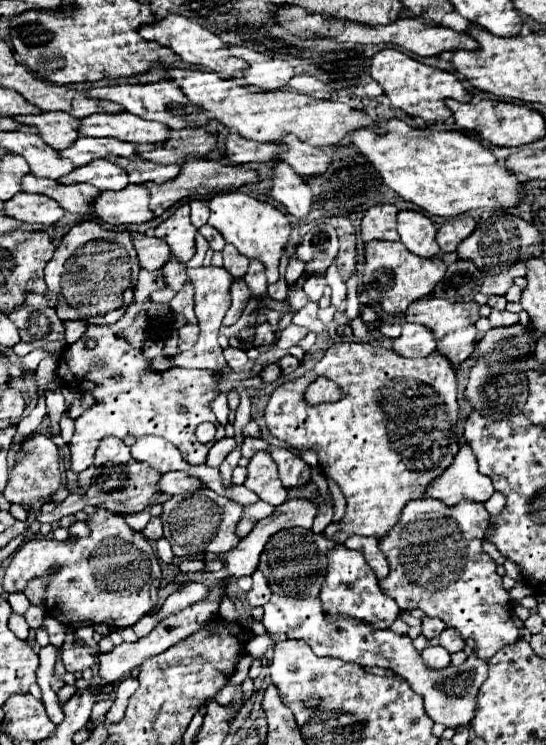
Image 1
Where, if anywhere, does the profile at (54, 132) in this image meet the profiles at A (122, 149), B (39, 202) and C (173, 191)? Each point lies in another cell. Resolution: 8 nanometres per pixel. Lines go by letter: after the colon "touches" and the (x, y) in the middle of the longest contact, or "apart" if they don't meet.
A: touches (71, 144)
B: apart
C: apart

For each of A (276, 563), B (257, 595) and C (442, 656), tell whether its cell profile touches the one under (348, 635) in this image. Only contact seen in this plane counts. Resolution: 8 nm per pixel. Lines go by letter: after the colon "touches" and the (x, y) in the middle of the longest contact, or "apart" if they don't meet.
A: touches (295, 596)
B: touches (267, 601)
C: touches (430, 667)

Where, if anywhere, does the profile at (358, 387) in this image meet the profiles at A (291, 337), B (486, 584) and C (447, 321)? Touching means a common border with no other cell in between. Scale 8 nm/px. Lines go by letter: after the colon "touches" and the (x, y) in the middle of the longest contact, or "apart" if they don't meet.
A: apart
B: touches (401, 514)
C: touches (446, 358)

